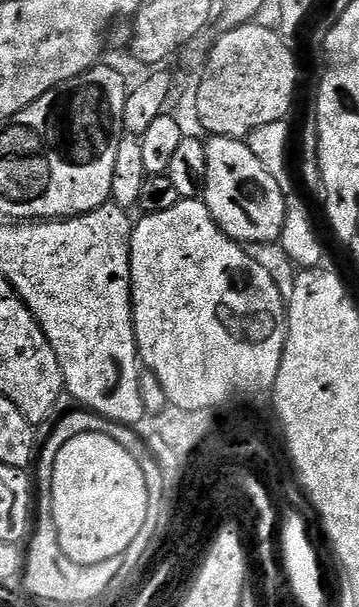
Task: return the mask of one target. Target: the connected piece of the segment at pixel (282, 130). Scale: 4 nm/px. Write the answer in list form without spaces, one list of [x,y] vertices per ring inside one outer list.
[[[288,119],[267,122],[267,126],[259,126],[259,130],[247,137],[247,143],[251,154],[255,154],[259,162],[263,162],[263,170],[267,170],[267,174],[271,174],[271,178],[279,182],[279,190],[283,190],[285,195],[285,228],[281,231],[279,245],[298,269],[308,270],[322,263],[321,244],[317,241],[317,232],[313,229],[312,222],[309,221],[309,212],[305,209],[304,202],[297,197],[297,188],[289,177],[289,164],[285,161],[285,151],[289,148],[289,123]]]

